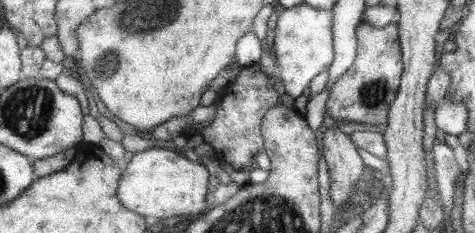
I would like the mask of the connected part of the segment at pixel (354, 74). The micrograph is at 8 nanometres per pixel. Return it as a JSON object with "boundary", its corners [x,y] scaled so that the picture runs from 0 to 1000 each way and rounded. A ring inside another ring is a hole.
{"boundary":[[[768,90],[749,116],[749,240],[743,275],[693,378],[684,481],[707,524],[777,528],[808,545],[817,472],[840,391],[844,227],[840,227],[840,124],[832,94],[811,116],[777,107]]]}

